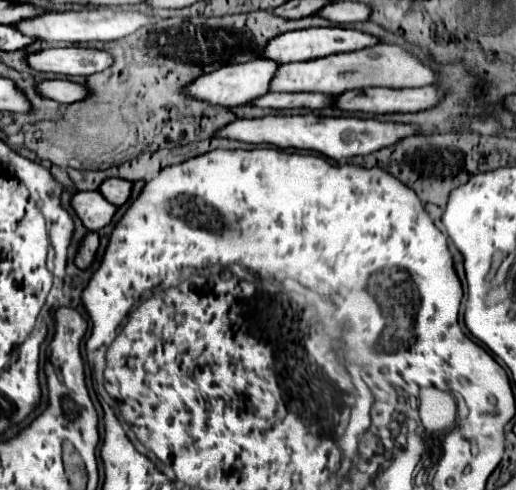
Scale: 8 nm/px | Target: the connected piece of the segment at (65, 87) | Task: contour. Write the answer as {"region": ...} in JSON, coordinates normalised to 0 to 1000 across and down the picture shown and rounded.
{"region":[[[132,161],[81,165],[81,169],[74,169],[74,186],[81,198],[116,206],[124,214],[159,206],[159,198],[167,198],[167,173],[151,173],[151,169],[132,165]]]}

